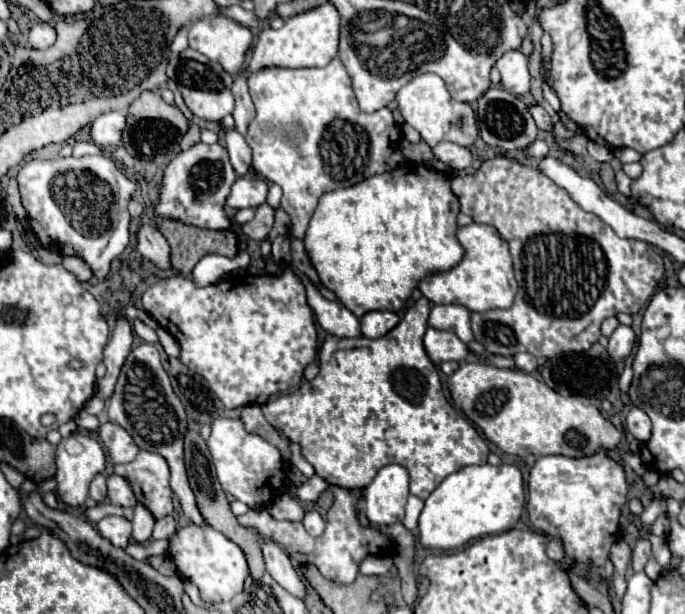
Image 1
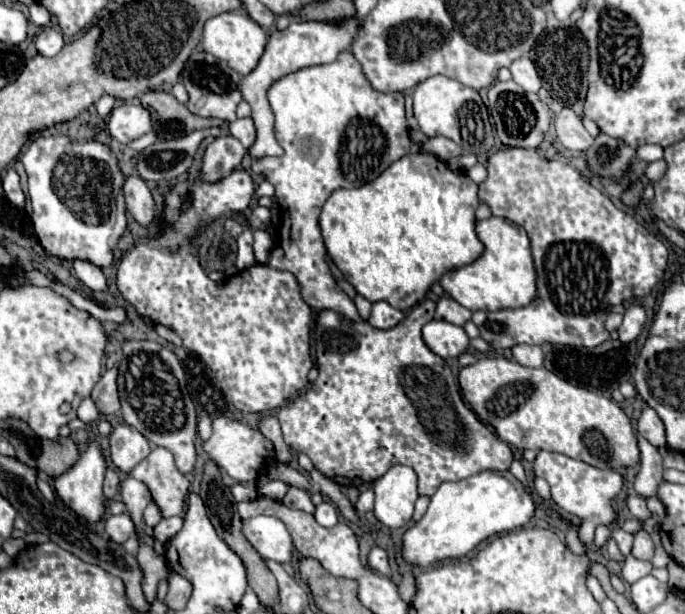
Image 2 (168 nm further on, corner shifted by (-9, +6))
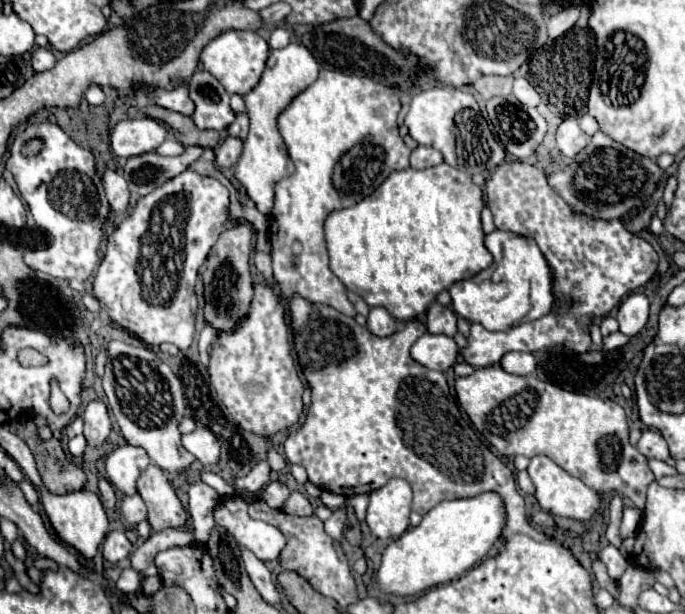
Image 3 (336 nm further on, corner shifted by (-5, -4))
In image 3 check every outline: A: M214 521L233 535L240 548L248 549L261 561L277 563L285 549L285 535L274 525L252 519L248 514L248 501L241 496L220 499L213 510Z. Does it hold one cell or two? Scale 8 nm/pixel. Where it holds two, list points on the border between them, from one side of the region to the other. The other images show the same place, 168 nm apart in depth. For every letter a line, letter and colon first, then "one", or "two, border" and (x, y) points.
A: one

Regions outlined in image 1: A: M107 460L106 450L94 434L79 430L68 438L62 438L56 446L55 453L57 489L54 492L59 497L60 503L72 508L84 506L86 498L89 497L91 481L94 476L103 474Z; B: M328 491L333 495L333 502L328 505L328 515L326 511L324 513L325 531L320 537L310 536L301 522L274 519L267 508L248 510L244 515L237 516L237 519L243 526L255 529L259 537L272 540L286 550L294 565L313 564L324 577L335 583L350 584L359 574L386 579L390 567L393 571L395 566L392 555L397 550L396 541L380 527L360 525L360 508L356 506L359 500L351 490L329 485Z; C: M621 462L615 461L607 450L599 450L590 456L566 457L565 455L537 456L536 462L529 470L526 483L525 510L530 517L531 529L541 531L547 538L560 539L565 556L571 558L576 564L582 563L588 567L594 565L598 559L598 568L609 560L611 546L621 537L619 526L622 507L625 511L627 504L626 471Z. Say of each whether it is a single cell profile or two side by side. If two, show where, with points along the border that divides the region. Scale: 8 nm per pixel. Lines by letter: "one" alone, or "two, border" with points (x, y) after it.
A: one
B: two, border (391, 556), (369, 555), (359, 565), (359, 573)
C: one

